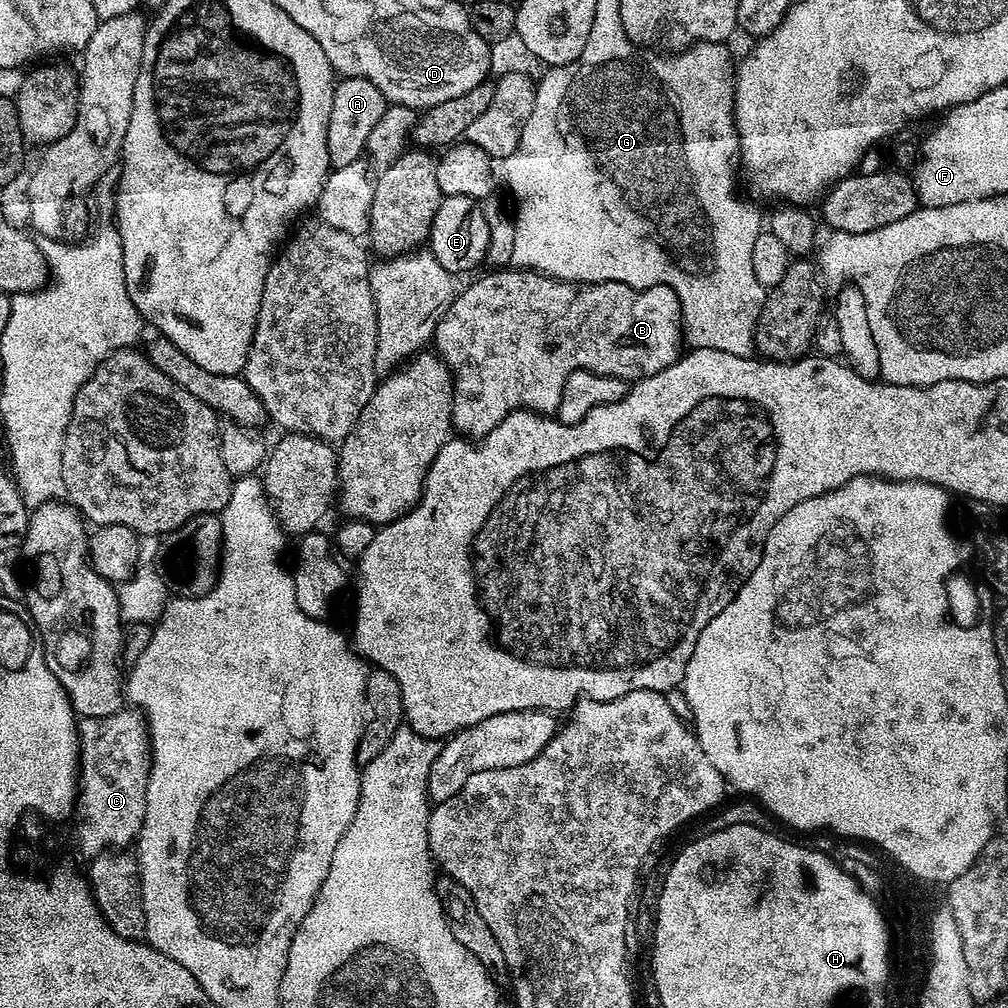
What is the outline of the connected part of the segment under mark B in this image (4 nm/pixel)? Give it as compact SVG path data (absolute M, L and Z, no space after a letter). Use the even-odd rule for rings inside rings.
M515 266L488 273L489 276L474 281L465 292L455 293L453 304L438 322L434 337L435 351L452 371L452 426L461 437L490 434L511 412L555 413L566 378L579 368L635 382L666 370L666 366L682 355L685 333L680 299L670 286L631 288L609 280L582 284L554 280L542 272Z

